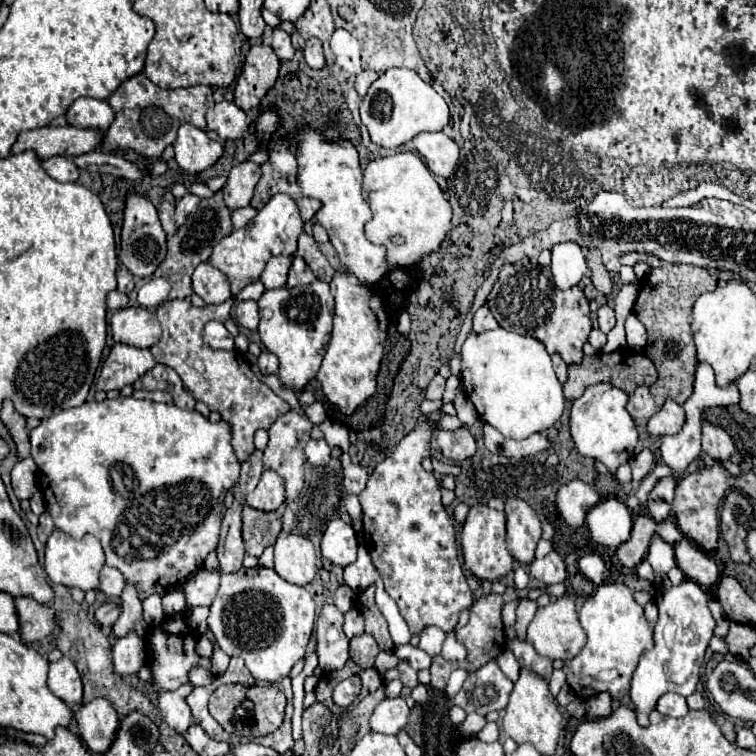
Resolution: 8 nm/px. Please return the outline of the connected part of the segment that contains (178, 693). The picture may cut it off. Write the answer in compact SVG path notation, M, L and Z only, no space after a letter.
M182 684L174 692L162 692L158 698L158 708L164 722L180 734L184 734L188 726L194 722L190 714L190 706L186 704L186 696L190 692L192 692L192 684Z

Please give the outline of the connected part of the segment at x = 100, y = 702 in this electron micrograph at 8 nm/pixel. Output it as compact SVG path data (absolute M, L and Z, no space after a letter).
M96 698L90 704L82 704L76 712L78 732L88 748L96 754L106 754L116 738L120 726L118 714L106 698Z

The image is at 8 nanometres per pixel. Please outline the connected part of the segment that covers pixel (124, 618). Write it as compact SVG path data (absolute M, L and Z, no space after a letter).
M126 586L120 596L120 602L122 602L124 610L122 610L120 618L116 620L116 624L112 626L112 634L116 638L122 638L124 634L136 632L142 638L144 630L146 630L146 622L142 618L142 600L138 596L136 586Z

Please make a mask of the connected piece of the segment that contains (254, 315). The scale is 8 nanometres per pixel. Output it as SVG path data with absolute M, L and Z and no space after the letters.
M246 300L246 302L238 302L236 306L236 322L248 330L256 330L258 328L258 304L254 300Z

